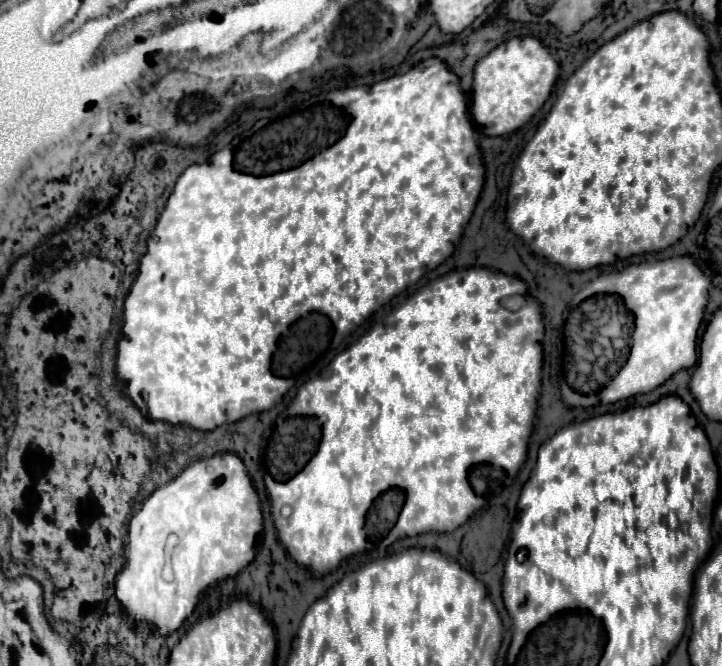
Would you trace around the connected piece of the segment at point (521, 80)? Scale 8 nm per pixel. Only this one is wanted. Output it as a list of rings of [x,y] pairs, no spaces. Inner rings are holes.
[[[512,37],[492,49],[474,69],[472,119],[486,135],[508,135],[520,129],[546,103],[560,65],[552,51],[536,37]]]

